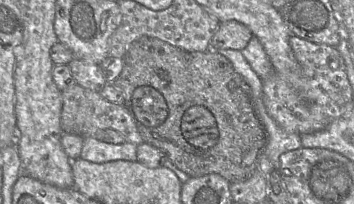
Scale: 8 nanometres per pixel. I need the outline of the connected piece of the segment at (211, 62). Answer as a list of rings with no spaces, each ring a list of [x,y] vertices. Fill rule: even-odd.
[[[144,36],[129,46],[122,59],[122,71],[112,85],[122,91],[123,105],[143,142],[160,149],[189,177],[216,173],[232,183],[258,170],[267,134],[257,115],[251,86],[225,56],[210,48],[205,52],[188,52],[158,38]]]

